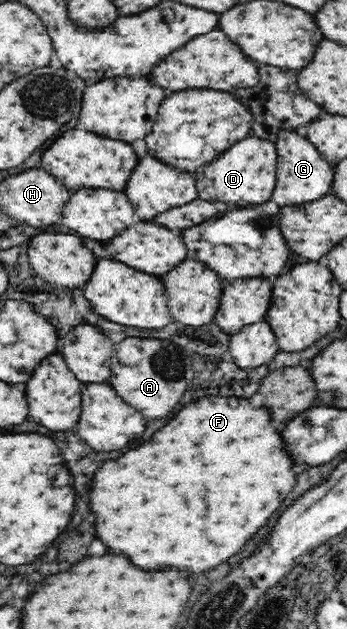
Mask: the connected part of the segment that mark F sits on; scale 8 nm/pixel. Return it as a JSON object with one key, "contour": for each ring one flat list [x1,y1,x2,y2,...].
{"contour":[[206,396,198,402,184,406,174,420,170,420,162,430,158,430,150,442,142,444,138,450,128,450,118,460,108,460,94,476,94,490,90,498,90,508,96,512,96,530,98,536,106,542,110,550,116,554,124,554,132,560,132,564,144,570,162,570,162,568,176,568,176,570,190,570,190,572,204,572,224,564,230,556,238,554,246,542,250,542,256,532,270,520,270,516,280,508,284,498,296,486,296,474,292,472,294,464,290,464,290,456,282,452,282,440,278,440,278,430,270,424,270,416,266,416,266,408,254,408,246,398,236,398,236,406,230,404,232,398,214,398]]}

